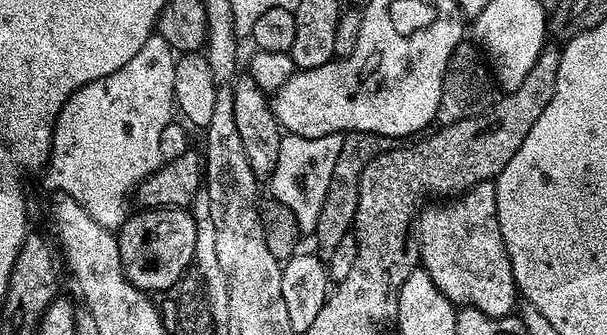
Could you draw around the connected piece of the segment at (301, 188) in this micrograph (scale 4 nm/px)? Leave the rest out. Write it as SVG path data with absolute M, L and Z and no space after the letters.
M338 133L320 137L287 134L280 140L278 163L269 182L271 196L294 214L301 232L315 232L318 215L321 214L326 191L329 190L330 179L333 177L334 163L341 153L344 138L343 134Z

